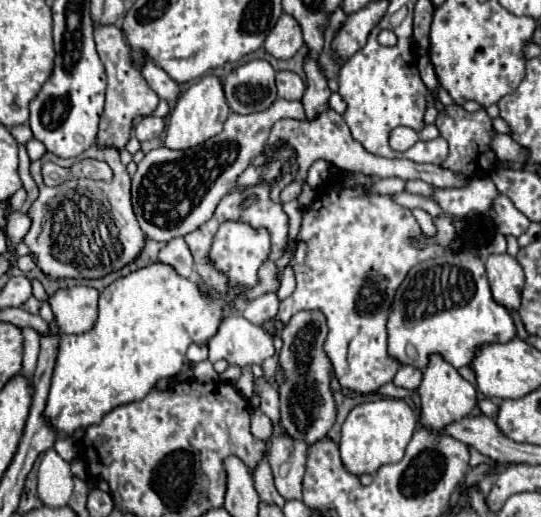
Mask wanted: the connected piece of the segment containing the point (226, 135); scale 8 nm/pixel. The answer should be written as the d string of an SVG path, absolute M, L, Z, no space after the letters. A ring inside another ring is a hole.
M278 98L268 110L262 112L232 112L224 122L224 130L198 148L188 152L174 152L164 146L150 150L132 176L132 206L144 234L152 240L168 242L210 220L220 198L234 188L234 180L244 172L252 158L262 154L274 122L282 118L302 120L302 116L302 102Z

